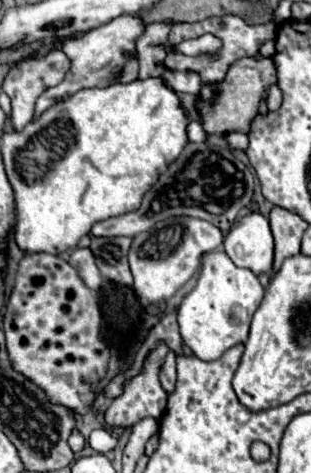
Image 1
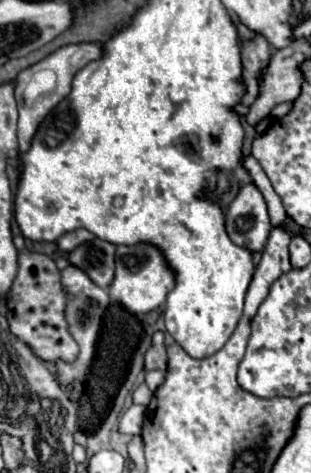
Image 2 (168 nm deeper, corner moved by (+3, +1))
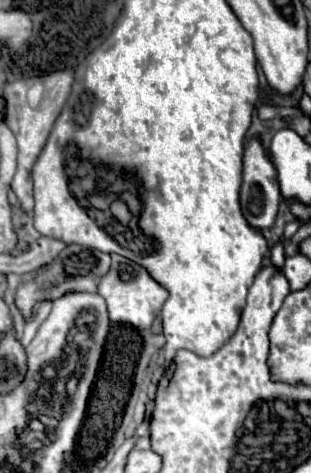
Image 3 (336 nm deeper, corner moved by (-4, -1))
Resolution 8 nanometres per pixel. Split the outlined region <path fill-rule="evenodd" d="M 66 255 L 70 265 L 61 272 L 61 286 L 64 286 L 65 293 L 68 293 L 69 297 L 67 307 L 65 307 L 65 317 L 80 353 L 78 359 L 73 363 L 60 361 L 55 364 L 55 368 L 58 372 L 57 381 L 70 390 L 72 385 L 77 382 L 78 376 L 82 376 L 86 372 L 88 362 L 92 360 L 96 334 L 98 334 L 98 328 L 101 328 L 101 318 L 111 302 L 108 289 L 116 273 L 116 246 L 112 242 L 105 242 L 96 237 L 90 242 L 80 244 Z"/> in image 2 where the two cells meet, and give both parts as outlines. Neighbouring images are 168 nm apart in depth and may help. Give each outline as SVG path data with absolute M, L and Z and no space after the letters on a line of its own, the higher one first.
M96 237L66 254L70 265L84 270L98 286L109 289L116 273L116 246Z
M69 265L61 272L61 286L64 286L65 293L68 293L67 307L65 307L65 317L68 320L70 332L76 340L77 346L80 349L78 359L73 363L57 362L55 368L58 372L57 381L64 385L67 390L72 388L72 385L77 382L78 376L82 376L88 368L88 362L92 360L94 354L94 342L96 342L96 334L98 328L101 328L101 318L103 318L111 298L109 291L98 286L84 270L77 269L77 266Z

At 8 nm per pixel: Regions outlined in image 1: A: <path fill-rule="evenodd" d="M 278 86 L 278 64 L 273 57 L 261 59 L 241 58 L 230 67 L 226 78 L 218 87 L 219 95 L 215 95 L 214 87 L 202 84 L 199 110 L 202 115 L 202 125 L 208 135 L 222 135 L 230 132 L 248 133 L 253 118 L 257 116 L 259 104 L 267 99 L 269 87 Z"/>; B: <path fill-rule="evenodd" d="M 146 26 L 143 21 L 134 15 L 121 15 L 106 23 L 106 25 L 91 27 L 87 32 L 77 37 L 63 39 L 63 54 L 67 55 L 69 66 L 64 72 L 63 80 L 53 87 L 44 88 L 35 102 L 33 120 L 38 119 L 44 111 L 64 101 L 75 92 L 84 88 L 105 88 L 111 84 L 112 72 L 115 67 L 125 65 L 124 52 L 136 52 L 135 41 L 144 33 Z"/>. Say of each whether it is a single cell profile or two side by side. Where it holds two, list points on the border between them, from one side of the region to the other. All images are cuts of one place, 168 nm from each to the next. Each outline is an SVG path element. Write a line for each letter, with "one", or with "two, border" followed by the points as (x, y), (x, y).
A: one
B: one

